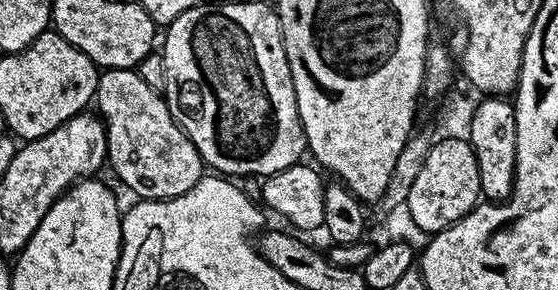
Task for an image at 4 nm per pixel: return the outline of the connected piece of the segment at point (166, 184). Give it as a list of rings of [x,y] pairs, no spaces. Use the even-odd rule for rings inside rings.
[[[104,69],[100,71],[100,80],[96,86],[95,102],[100,102],[99,114],[104,120],[108,134],[107,166],[140,199],[173,199],[186,193],[205,174],[206,164],[200,158],[198,149],[188,140],[188,134],[174,121],[165,96],[151,88],[148,79],[140,76],[139,70]]]

